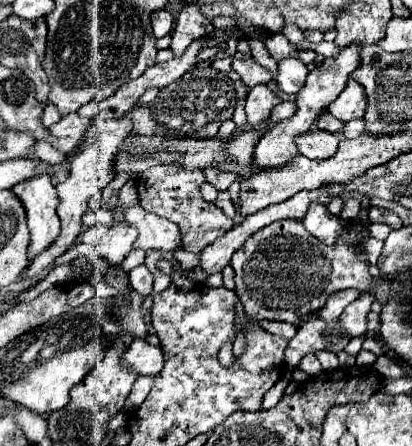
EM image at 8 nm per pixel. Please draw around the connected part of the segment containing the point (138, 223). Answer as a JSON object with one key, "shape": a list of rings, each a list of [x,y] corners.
{"shape":[[[132,206],[122,210],[122,216],[128,224],[138,228],[138,238],[134,248],[140,250],[164,250],[174,252],[180,248],[180,230],[174,222],[160,218],[156,214],[148,214],[140,206]]]}

